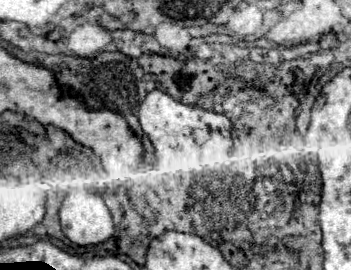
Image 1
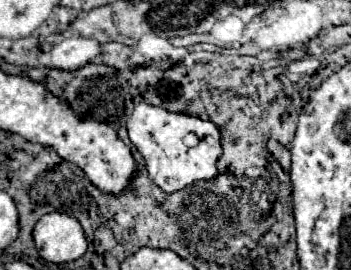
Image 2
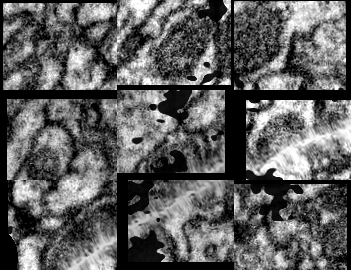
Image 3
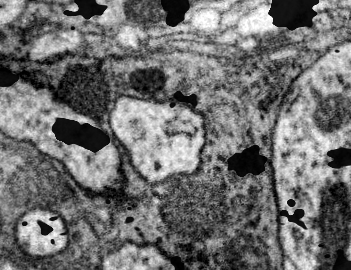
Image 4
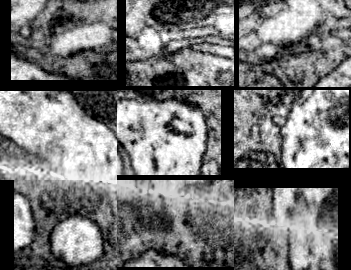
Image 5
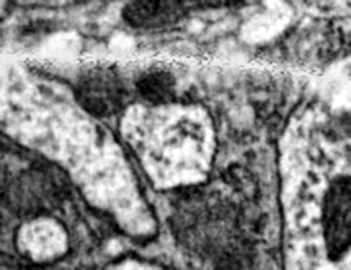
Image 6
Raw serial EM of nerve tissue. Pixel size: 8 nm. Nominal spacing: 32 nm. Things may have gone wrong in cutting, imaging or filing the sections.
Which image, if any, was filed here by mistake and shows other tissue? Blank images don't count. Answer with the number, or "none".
3

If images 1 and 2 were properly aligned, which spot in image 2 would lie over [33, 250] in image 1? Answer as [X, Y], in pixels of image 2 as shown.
[8, 268]

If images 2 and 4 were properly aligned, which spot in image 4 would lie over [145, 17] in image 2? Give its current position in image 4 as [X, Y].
[124, 9]

